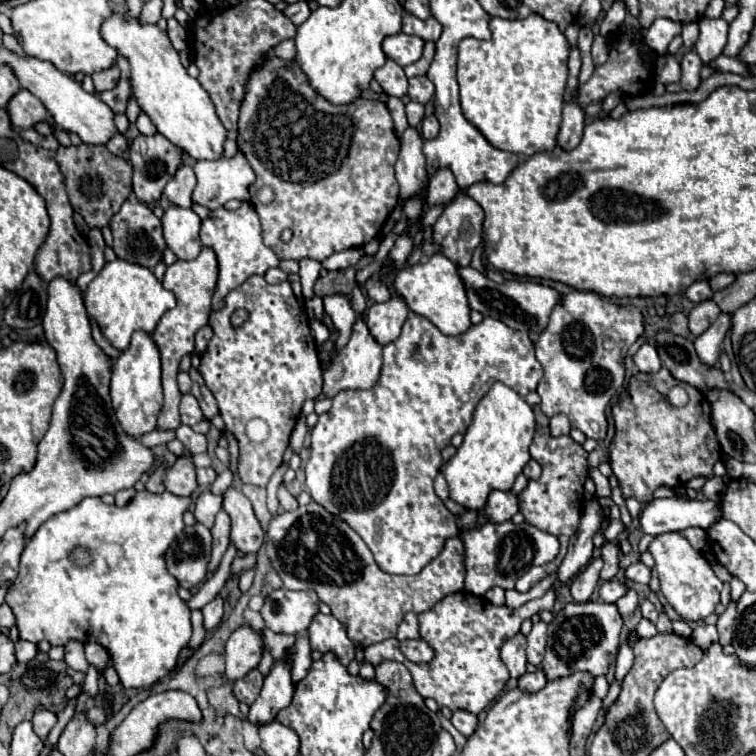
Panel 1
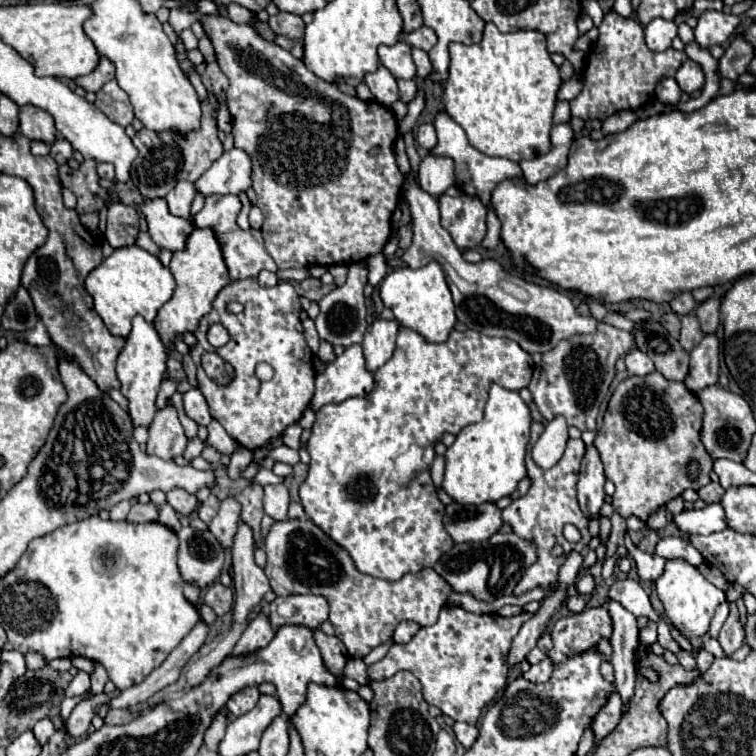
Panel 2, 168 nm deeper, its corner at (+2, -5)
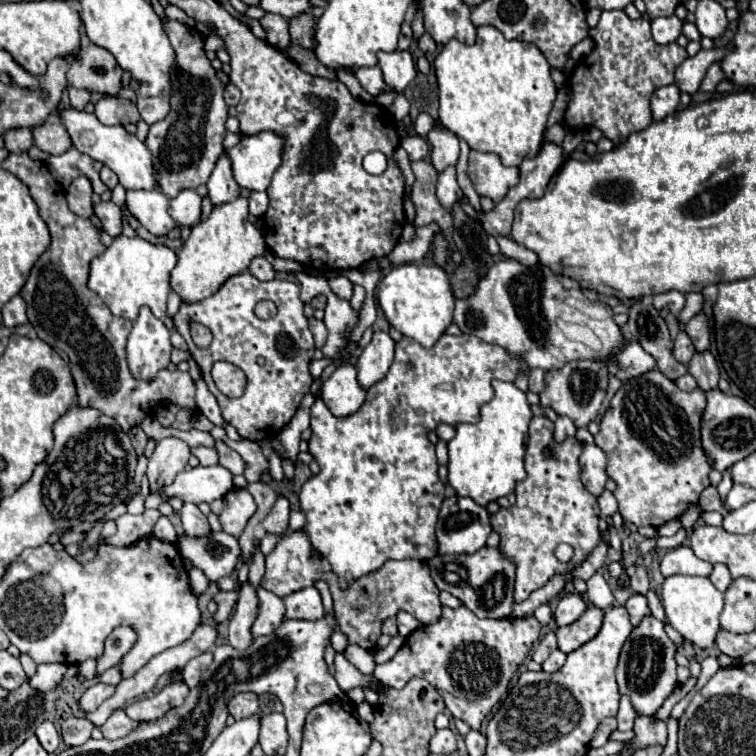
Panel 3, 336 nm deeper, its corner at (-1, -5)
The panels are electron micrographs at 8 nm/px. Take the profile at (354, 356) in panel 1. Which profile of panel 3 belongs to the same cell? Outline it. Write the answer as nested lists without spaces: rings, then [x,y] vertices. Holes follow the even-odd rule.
[[[338,366],[334,374],[322,384],[322,400],[338,418],[354,414],[366,400],[366,390],[356,382],[356,368]]]

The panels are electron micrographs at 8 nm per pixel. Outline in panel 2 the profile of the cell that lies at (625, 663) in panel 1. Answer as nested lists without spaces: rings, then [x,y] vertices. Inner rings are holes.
[[[615,690],[609,696],[607,704],[601,708],[601,712],[591,722],[591,728],[595,730],[595,736],[597,736],[595,742],[599,742],[601,738],[605,738],[617,726],[617,722],[621,718],[621,710],[623,710],[623,702],[621,702],[621,696]]]

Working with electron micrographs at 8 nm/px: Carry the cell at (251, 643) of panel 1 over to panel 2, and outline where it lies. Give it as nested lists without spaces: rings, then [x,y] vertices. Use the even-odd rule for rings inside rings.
[[[257,614],[249,626],[245,628],[245,632],[241,634],[239,642],[235,644],[231,656],[245,656],[245,654],[253,654],[259,648],[267,646],[275,636],[273,626],[269,624],[269,618],[265,614]]]

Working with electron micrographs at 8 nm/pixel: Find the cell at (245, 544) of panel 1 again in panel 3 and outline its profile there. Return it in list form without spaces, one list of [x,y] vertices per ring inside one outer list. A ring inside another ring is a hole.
[[[242,584],[240,586],[240,598],[234,608],[234,614],[230,618],[230,628],[228,628],[228,644],[236,650],[246,650],[254,638],[252,638],[252,624],[258,616],[258,596],[254,586]]]

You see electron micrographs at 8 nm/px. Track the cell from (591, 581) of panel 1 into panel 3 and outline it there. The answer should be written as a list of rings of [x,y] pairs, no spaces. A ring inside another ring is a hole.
[[[574,592],[574,594],[564,596],[564,598],[558,602],[556,610],[554,610],[556,626],[568,626],[568,624],[576,622],[576,620],[584,614],[584,610],[586,610],[586,604],[584,604],[584,600],[582,600],[580,594]]]

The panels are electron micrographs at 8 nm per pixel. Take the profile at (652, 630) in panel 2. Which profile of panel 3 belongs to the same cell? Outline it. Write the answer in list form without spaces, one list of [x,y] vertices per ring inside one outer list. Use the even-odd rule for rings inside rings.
[[[644,616],[640,626],[634,626],[632,634],[624,642],[616,668],[616,680],[620,694],[630,698],[632,708],[636,710],[638,716],[654,716],[658,708],[664,704],[664,700],[678,686],[674,656],[676,644],[666,636],[664,622],[656,620],[654,616]]]

